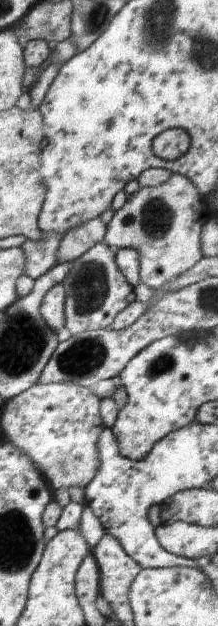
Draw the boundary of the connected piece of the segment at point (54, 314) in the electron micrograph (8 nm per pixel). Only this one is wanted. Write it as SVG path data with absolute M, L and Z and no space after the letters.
M63 282L54 285L47 291L39 311L41 311L41 317L45 319L49 331L55 331L57 339L59 341L65 341L72 336L72 333L65 326L65 287Z

